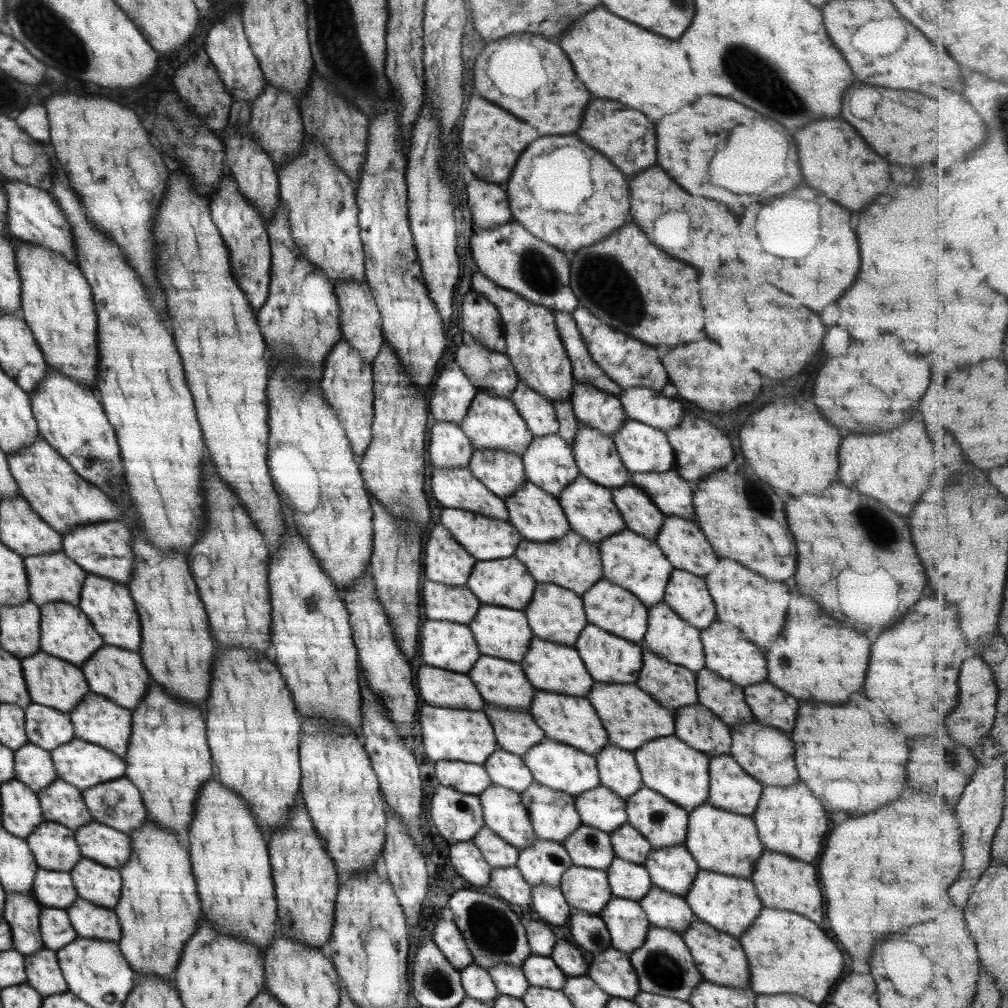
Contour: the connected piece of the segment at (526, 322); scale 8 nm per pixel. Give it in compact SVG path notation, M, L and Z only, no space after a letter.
M478 270L470 278L469 289L483 295L497 309L504 331L505 355L513 365L518 382L551 402L568 400L575 382L570 360L565 354L554 323L554 311L525 301L519 295L497 286Z

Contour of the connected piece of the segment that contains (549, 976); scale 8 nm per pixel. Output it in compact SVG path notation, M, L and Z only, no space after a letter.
M530 954L520 968L527 979L528 986L561 991L567 979L553 960L547 956Z

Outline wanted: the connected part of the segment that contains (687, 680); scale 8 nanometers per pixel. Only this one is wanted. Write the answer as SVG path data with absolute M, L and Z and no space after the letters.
M641 641L643 668L637 686L663 708L681 708L698 702L695 675L686 668L657 658Z

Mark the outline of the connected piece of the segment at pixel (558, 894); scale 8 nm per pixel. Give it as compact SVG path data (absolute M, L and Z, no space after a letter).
M533 886L529 906L539 914L541 920L547 920L547 924L564 926L568 922L570 907L564 899L560 887L557 886Z

